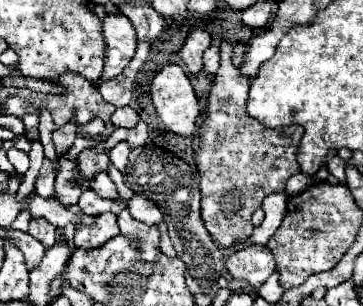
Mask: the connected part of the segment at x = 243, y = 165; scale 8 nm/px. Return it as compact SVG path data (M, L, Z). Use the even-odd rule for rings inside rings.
M222 41L220 45L222 49L222 61L220 61L220 69L214 77L214 85L210 89L210 97L208 97L208 117L202 125L200 131L200 151L196 157L196 167L200 173L200 191L202 191L202 219L206 225L206 231L210 233L210 237L214 239L216 245L220 247L232 247L234 243L240 243L244 239L248 239L254 231L252 227L252 213L262 205L264 197L270 193L284 193L286 191L286 181L300 173L300 165L296 163L296 151L300 145L300 139L304 135L304 129L300 125L292 125L285 129L270 129L252 119L246 113L246 101L248 101L248 89L250 89L250 81L244 79L238 71L238 67L232 65L230 55L232 55L232 43L230 41Z

